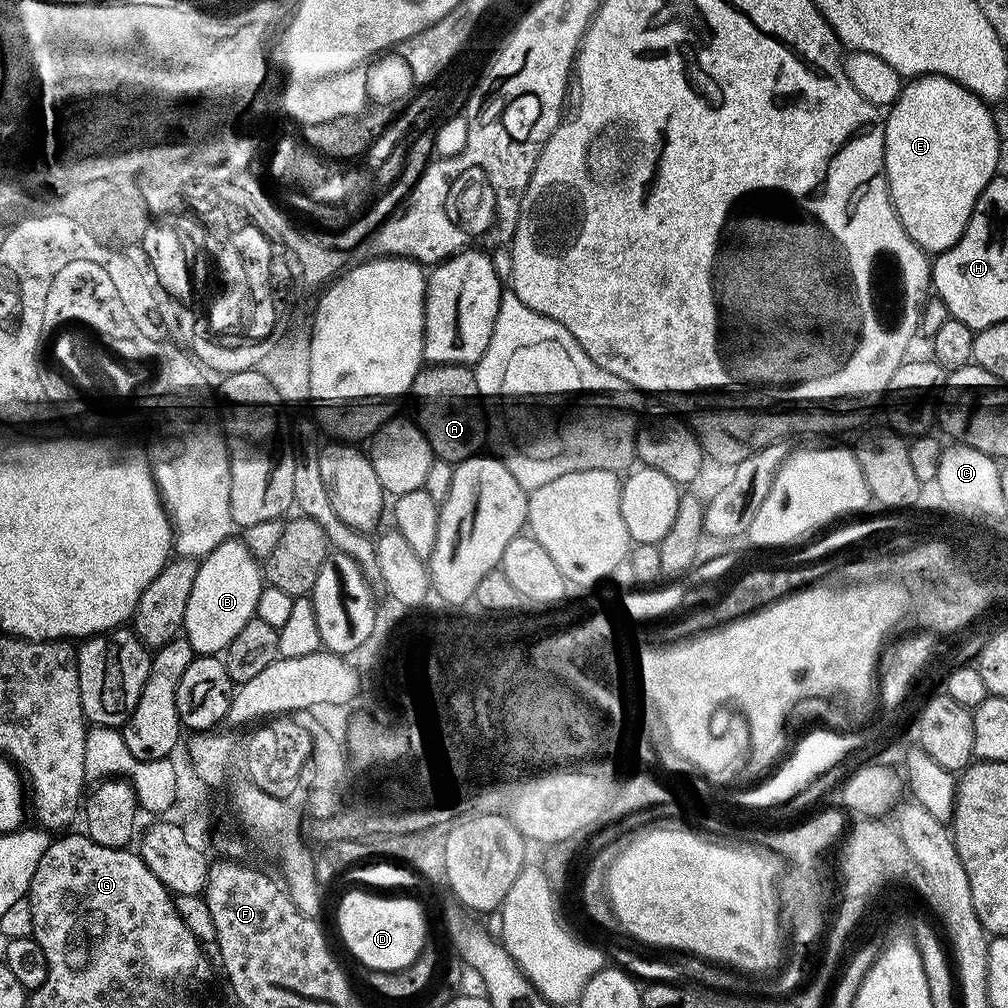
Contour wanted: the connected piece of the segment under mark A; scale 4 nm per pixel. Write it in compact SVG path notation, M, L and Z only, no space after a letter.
M428 364L421 367L414 378L410 400L416 403L414 419L424 432L424 437L430 442L433 457L437 460L448 460L453 466L461 460L477 455L488 436L488 428L484 425L484 408L482 397L478 390L475 371L462 364Z

